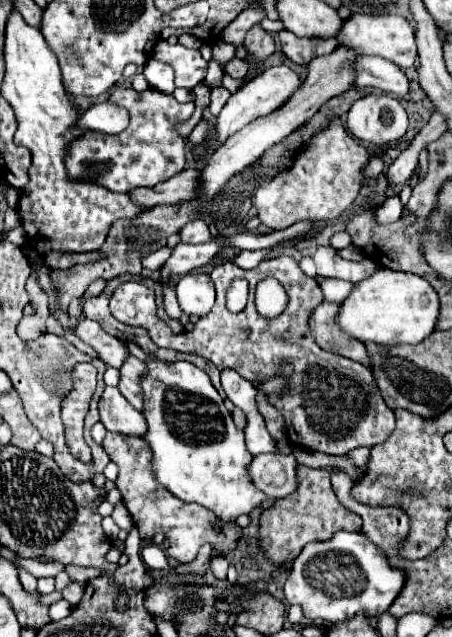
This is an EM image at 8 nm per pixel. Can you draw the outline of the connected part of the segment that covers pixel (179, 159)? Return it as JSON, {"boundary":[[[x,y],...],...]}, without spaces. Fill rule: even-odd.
{"boundary":[[[115,88],[107,100],[123,106],[129,112],[129,126],[119,134],[87,130],[79,138],[75,138],[65,154],[65,170],[69,178],[77,178],[77,182],[97,184],[111,192],[129,192],[135,186],[155,186],[159,182],[165,182],[185,168],[185,138],[177,132],[177,126],[191,118],[195,110],[193,102],[181,104],[171,94],[163,94],[155,88],[147,88],[145,92],[137,92],[133,88]]]}

